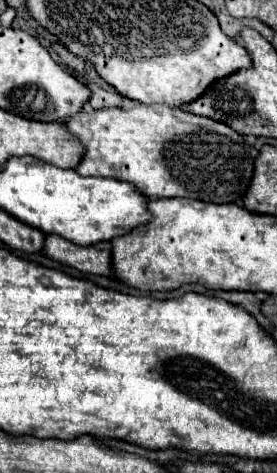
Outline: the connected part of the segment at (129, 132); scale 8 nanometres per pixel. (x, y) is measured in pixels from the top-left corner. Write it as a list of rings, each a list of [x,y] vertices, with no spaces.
[[[136,104],[130,110],[122,108],[102,108],[102,110],[84,110],[68,118],[66,128],[86,144],[86,154],[80,166],[76,168],[82,176],[102,176],[116,178],[122,182],[134,184],[148,198],[194,198],[202,202],[238,202],[244,198],[252,174],[254,174],[254,154],[242,134],[230,126],[196,116],[182,108],[170,108],[166,104]]]

